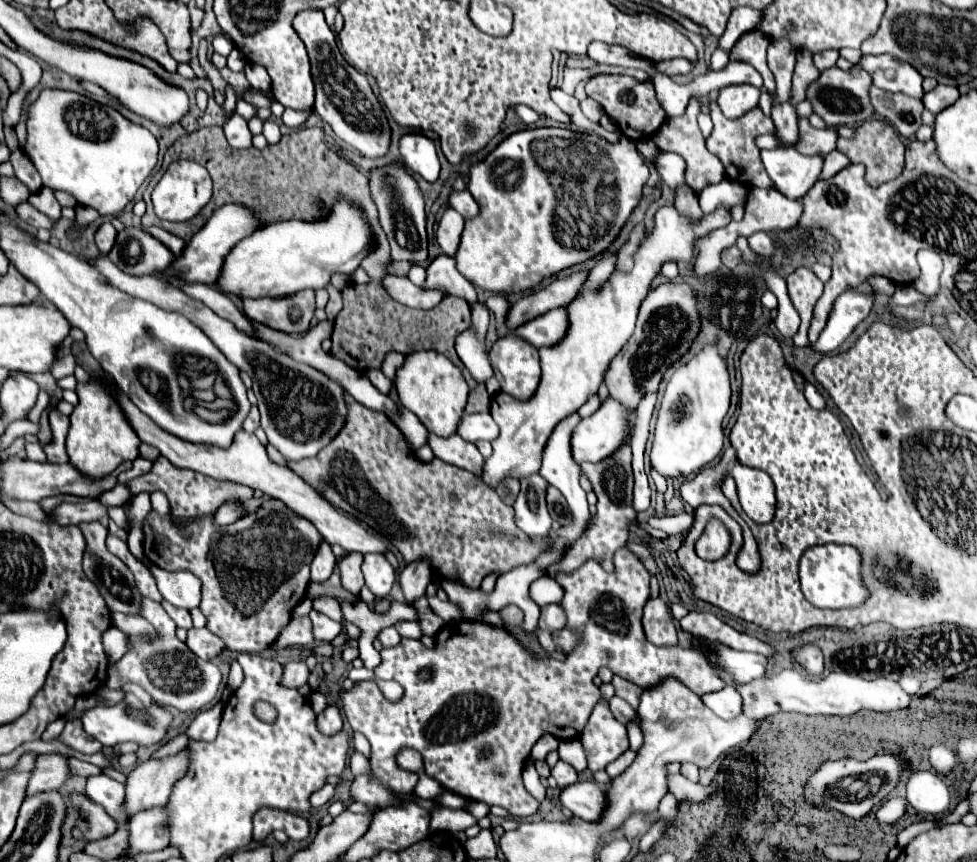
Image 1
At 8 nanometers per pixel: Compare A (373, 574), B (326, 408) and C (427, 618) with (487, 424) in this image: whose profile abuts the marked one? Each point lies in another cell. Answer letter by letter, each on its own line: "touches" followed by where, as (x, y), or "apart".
A: apart
B: apart
C: apart

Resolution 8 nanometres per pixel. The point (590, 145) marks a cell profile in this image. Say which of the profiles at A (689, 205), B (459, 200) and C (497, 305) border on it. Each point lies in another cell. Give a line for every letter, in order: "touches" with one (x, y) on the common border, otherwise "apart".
A: apart
B: touches (474, 201)
C: touches (499, 294)

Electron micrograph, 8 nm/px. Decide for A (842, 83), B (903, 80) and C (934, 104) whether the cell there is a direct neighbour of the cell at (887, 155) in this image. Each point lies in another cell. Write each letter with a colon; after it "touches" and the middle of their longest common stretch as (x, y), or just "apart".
A: touches (864, 121)
B: apart
C: apart

